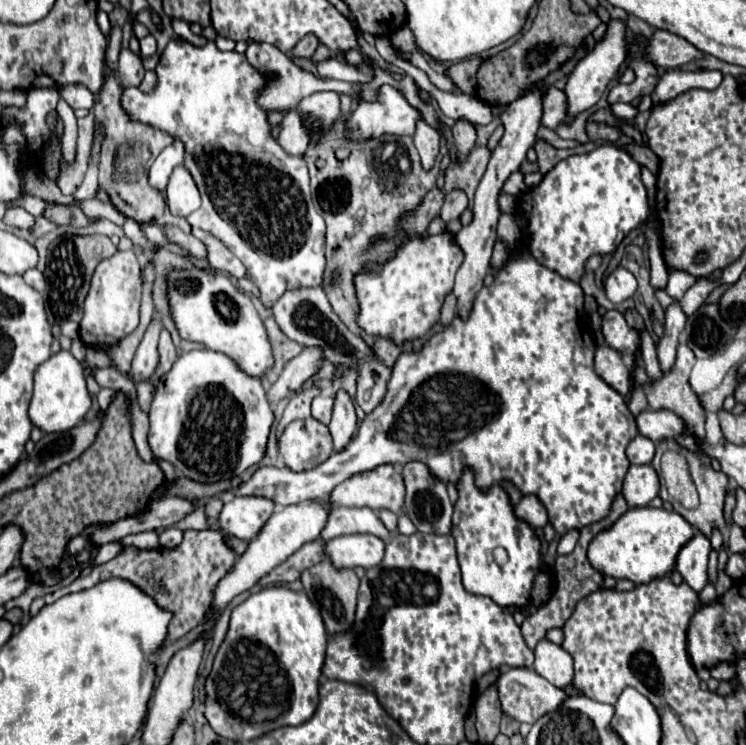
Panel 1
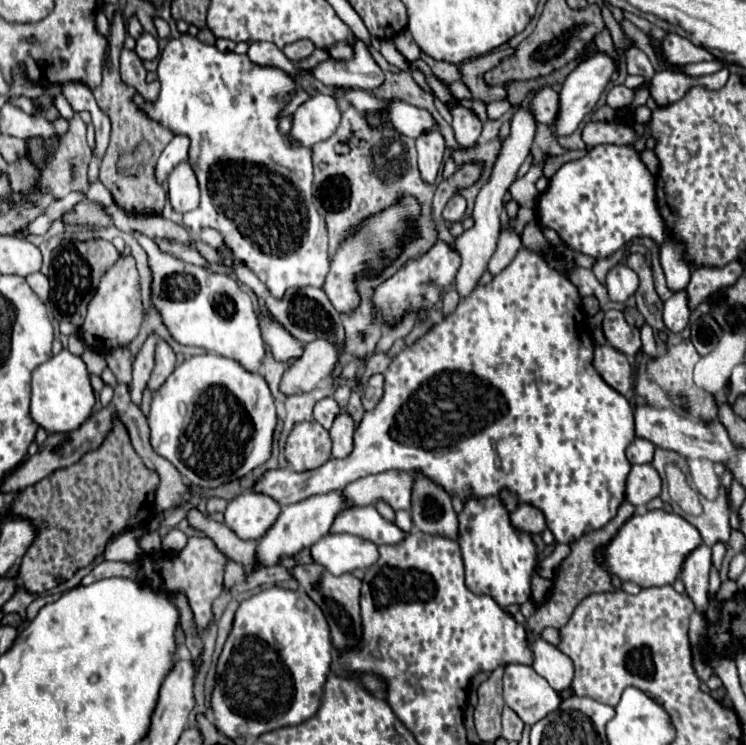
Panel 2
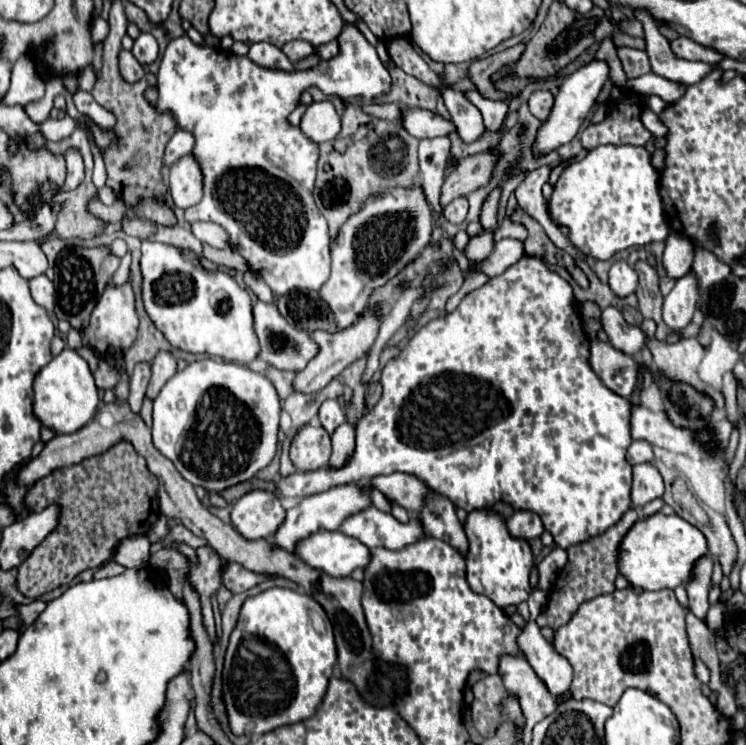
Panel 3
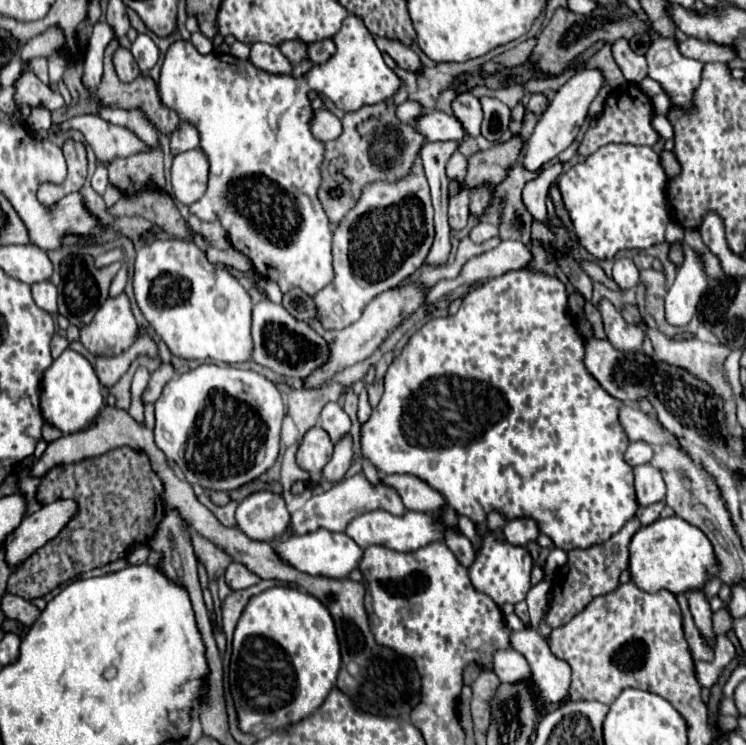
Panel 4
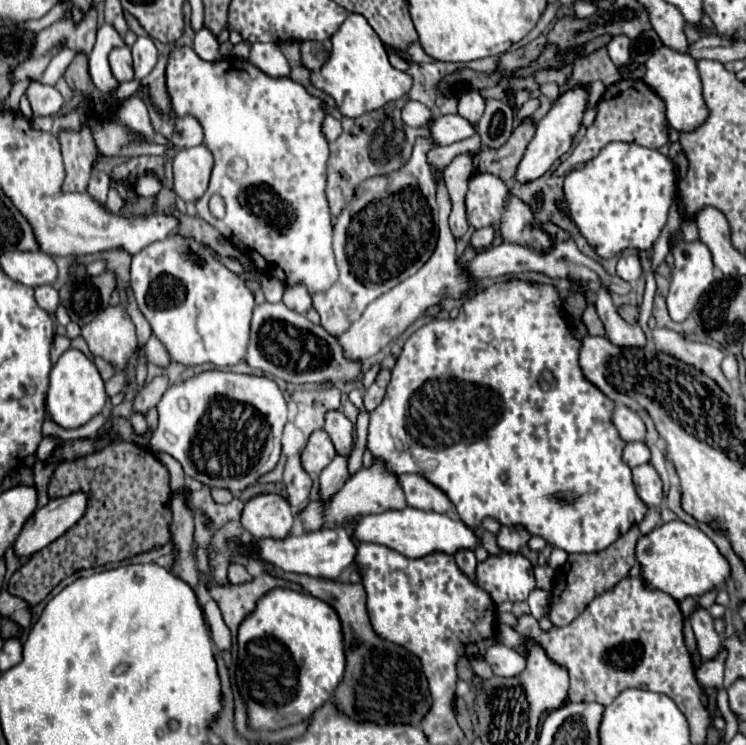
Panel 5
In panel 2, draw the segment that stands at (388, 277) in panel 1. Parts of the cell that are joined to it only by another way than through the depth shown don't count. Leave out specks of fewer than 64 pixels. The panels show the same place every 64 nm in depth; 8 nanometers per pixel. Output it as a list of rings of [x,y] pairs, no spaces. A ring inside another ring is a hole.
[[[438,240],[436,246],[432,246],[428,250],[426,256],[422,256],[416,262],[410,262],[394,278],[386,280],[384,284],[380,284],[376,288],[376,292],[374,292],[376,316],[382,316],[390,324],[394,320],[400,320],[408,310],[418,310],[418,314],[422,316],[424,310],[438,300],[440,288],[446,288],[454,280],[458,268],[460,268],[460,254],[452,252],[442,240]]]

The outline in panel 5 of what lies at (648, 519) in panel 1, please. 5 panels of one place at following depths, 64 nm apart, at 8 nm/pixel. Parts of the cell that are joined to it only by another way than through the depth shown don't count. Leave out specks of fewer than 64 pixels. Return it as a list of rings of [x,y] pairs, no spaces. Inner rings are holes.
[[[680,520],[666,522],[660,528],[654,528],[648,536],[642,536],[636,546],[636,558],[642,566],[646,584],[670,594],[678,602],[688,596],[700,598],[710,590],[720,590],[730,578],[730,564],[716,544],[700,528]]]

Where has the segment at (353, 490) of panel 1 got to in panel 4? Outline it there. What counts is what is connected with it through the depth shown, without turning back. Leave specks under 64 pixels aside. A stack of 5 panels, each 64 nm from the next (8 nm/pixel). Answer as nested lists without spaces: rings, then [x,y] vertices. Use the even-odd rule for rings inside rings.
[[[392,474],[382,480],[384,484],[396,488],[400,492],[400,498],[408,510],[416,512],[440,512],[446,506],[446,500],[440,492],[436,492],[430,484],[420,480],[418,476],[408,474]]]

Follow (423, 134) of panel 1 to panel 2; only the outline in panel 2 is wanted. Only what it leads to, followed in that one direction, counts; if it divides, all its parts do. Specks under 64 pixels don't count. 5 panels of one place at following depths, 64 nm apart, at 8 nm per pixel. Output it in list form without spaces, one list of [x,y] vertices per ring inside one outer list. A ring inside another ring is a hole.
[[[440,132],[424,134],[416,140],[418,148],[418,168],[422,174],[422,180],[426,184],[434,184],[436,176],[442,172],[444,166],[444,152],[446,152],[446,142]]]

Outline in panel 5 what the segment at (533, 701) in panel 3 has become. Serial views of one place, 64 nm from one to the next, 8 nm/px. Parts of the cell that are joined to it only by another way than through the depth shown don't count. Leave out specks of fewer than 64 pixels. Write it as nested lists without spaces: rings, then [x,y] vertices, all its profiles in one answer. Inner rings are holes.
[[[492,644],[488,646],[484,660],[490,664],[492,672],[498,676],[516,676],[524,670],[526,660],[516,650],[504,646],[504,644]]]

